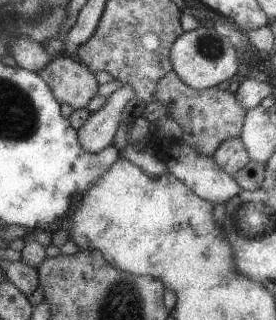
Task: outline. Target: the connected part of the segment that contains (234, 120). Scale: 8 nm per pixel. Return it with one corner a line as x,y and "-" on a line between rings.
173,70
157,80
152,101
157,101
167,108
167,116
175,120
183,130
181,142
201,152
201,156
212,156
224,140
237,138
244,130
247,110
234,94
227,89
219,90
217,86
201,90
189,88

